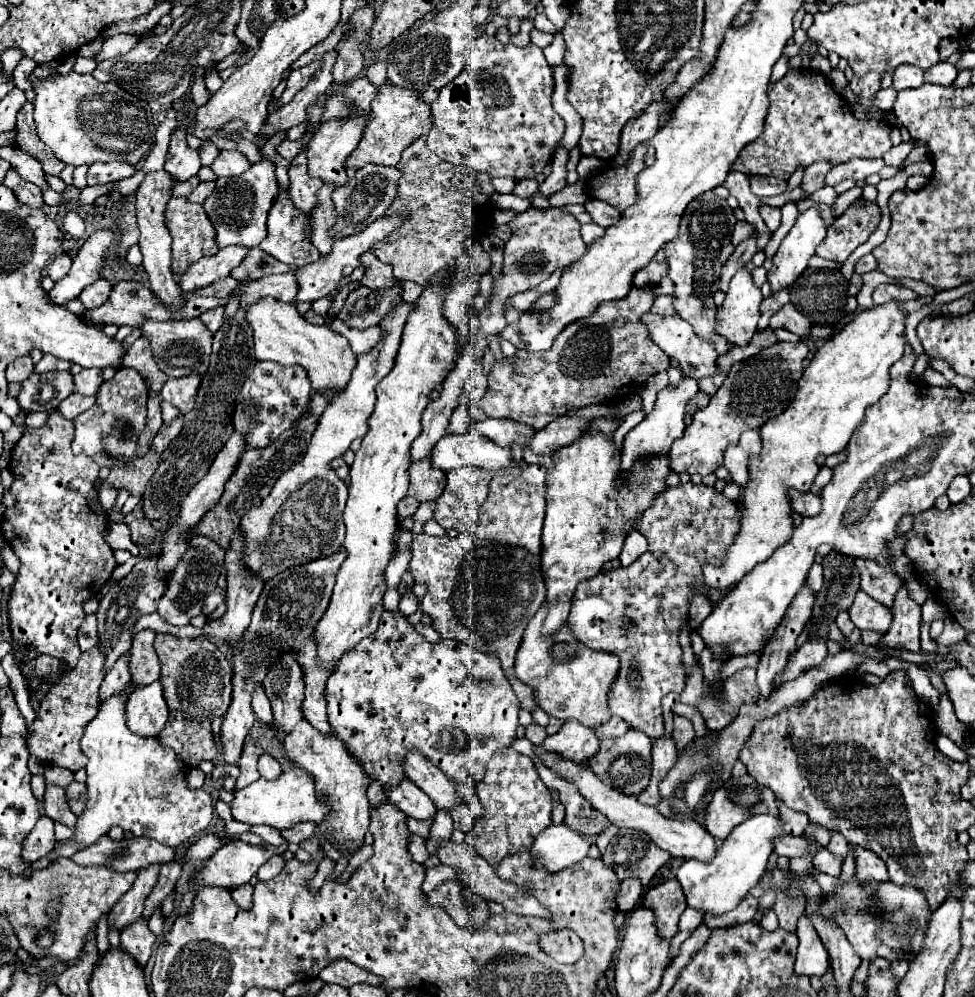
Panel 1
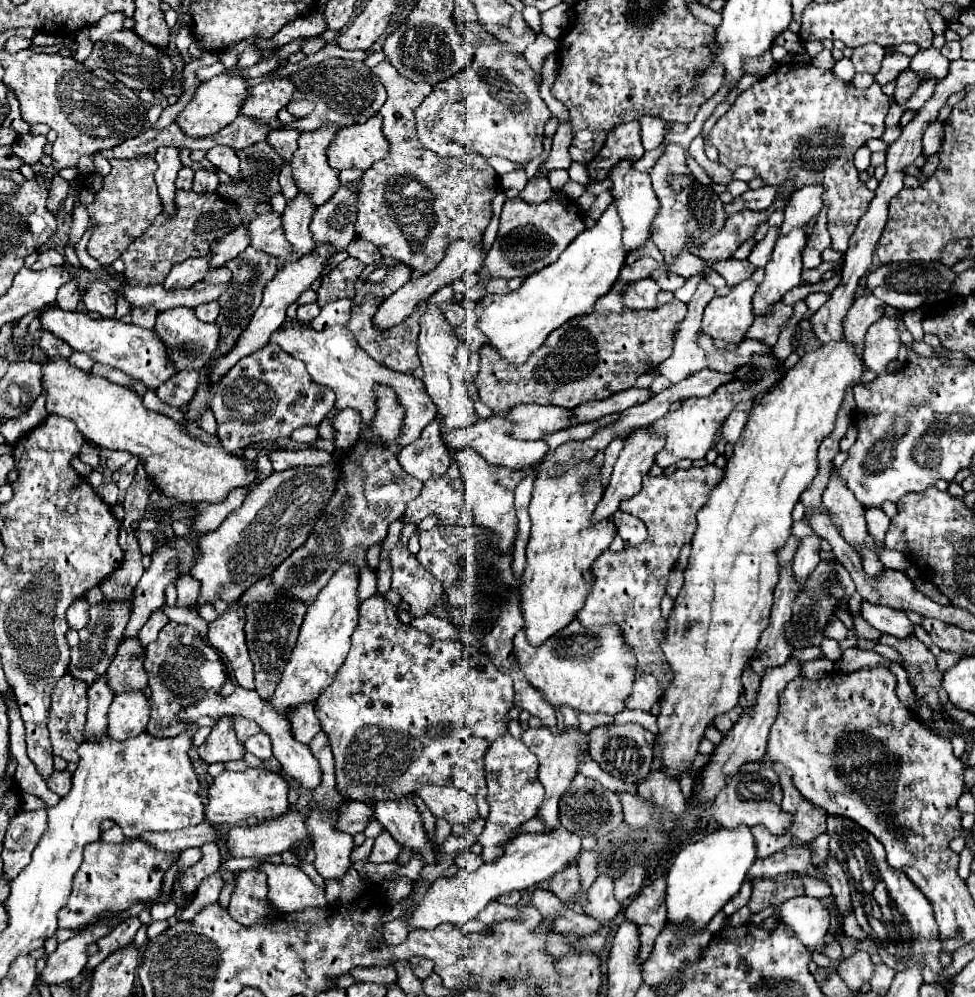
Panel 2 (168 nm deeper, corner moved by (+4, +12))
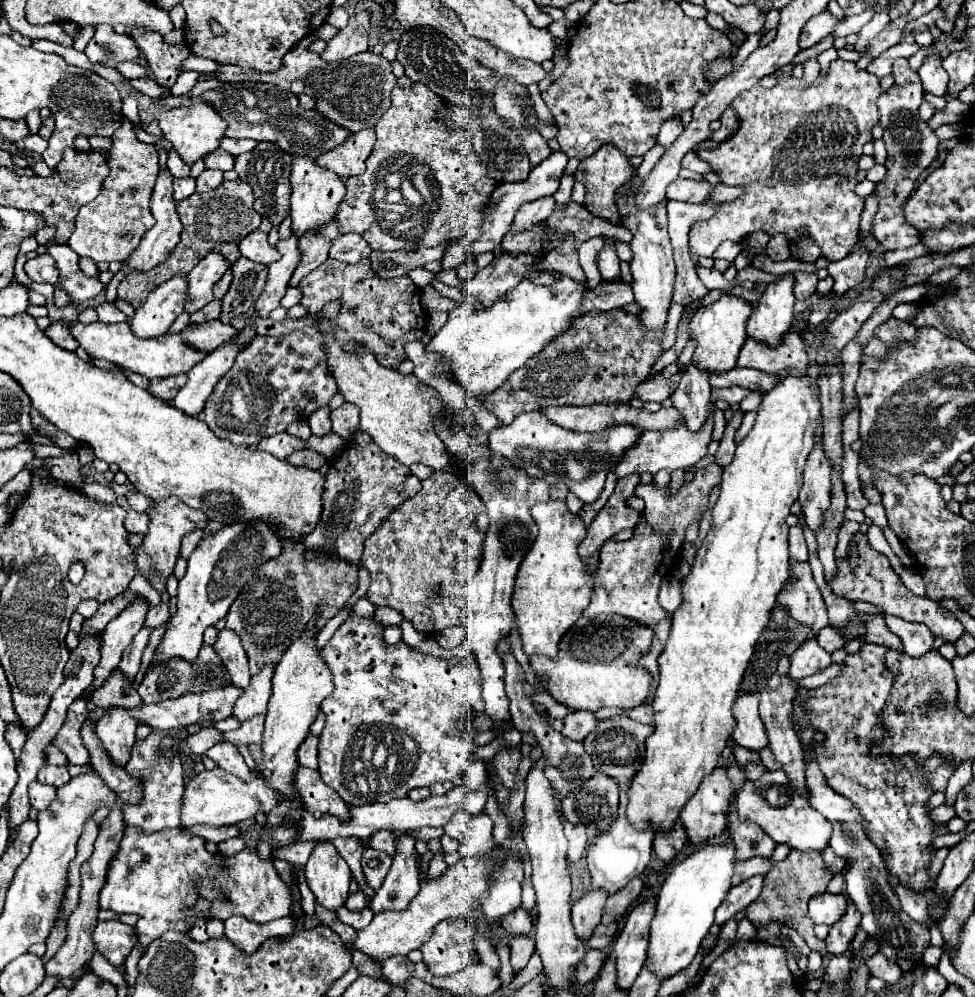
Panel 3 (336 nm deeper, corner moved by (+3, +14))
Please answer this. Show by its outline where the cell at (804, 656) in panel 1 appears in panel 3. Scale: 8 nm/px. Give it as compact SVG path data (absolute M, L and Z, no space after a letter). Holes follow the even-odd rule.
M716 767L712 771L712 775L706 775L698 787L698 791L690 797L690 801L684 805L682 813L680 813L680 819L686 827L686 833L688 833L688 839L692 843L704 843L712 837L718 837L722 835L722 831L726 829L726 815L724 811L728 809L730 801L732 801L732 795L734 795L734 785L730 783L730 777L728 777L728 767Z

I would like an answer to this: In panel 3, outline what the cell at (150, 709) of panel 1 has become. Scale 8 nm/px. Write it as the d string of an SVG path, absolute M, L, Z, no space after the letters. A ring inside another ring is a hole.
M122 707L108 709L106 717L96 723L96 733L100 741L120 767L124 767L130 759L130 751L136 741L136 725L138 723L130 719L130 711Z

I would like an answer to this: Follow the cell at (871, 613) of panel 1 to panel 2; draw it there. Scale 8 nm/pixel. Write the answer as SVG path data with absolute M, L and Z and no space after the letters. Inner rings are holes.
M863 601L861 603L861 615L871 627L875 627L881 633L893 635L897 639L913 637L913 623L907 619L907 615L903 611Z

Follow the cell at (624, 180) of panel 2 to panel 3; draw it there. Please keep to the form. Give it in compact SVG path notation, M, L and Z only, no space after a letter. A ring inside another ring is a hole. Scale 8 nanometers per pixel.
M654 145L654 149L650 149L644 155L642 165L634 171L634 177L630 179L630 185L626 185L626 189L622 189L622 193L618 193L618 211L622 213L622 225L624 229L628 229L632 233L632 289L634 289L634 299L636 303L642 307L642 321L644 325L652 327L652 329L660 329L660 325L664 325L666 315L668 315L668 307L672 301L672 289L674 289L674 259L672 259L672 245L670 245L670 237L668 237L668 215L666 215L666 203L654 203L646 209L638 209L636 205L636 195L642 189L642 181L646 179L646 175L650 173L650 169L654 169L654 165L658 163L658 159L662 157L664 149L660 145Z

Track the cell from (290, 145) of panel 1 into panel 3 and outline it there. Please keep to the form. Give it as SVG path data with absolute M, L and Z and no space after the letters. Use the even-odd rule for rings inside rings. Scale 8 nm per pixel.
M304 37L298 45L294 45L294 49L284 55L280 69L274 73L262 73L240 65L222 65L216 75L220 81L264 81L296 95L316 93L316 111L328 121L350 129L352 133L374 127L382 113L390 107L390 93L396 85L390 63L370 51L358 53L346 61L322 61L320 55L308 51L308 45L310 37Z

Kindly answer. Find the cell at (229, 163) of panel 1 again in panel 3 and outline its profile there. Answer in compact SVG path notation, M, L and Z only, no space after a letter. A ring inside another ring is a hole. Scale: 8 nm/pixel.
M214 149L212 153L208 153L204 157L204 163L208 169L220 169L220 171L230 171L234 169L234 157L230 153L226 153L224 149Z

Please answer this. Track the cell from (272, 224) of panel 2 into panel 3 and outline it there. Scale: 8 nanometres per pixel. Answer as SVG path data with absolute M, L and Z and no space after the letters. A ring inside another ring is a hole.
M260 229L248 233L248 237L244 237L238 247L244 257L248 257L250 261L262 263L262 265L270 265L270 263L278 261L278 257L280 257L278 249L268 243L268 233L264 233Z

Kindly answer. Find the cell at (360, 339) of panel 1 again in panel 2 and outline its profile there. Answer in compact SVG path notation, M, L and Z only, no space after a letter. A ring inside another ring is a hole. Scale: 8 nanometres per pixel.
M337 299L327 303L321 313L309 321L309 325L317 331L331 327L331 325L345 325L349 323L349 315L351 315L351 303L347 299Z

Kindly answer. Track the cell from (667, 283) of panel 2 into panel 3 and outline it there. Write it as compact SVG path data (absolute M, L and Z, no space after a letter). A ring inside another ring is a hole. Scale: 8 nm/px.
M678 261L676 267L676 283L674 283L674 295L672 301L688 305L690 301L706 295L708 289L698 277L698 271L692 261Z

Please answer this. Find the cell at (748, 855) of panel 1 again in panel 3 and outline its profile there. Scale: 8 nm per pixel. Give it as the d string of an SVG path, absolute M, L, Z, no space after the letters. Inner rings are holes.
M706 843L704 847L690 853L684 861L672 867L658 895L656 917L650 927L648 961L650 969L658 977L668 979L692 963L698 953L700 941L714 923L716 909L726 899L732 887L736 861L738 859L734 843Z

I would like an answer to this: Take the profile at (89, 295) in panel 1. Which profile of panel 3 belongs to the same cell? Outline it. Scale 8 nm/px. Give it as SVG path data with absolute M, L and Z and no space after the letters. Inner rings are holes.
M102 301L98 307L98 319L104 323L118 323L118 321L128 321L126 315L112 303L112 301Z

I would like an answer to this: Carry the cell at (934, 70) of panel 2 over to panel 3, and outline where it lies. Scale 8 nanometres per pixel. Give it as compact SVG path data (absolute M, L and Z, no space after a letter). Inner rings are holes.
M936 47L930 49L930 55L924 59L922 67L918 69L918 75L922 79L924 91L932 93L932 95L944 95L946 87L948 87L948 77L942 69L942 57L940 51Z

